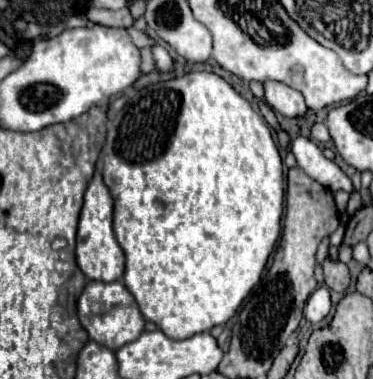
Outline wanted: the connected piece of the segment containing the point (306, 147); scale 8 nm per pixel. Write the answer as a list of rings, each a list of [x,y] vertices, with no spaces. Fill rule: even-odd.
[[[298,136],[298,140],[294,140],[290,144],[290,150],[294,152],[298,166],[316,182],[320,182],[322,186],[328,186],[332,192],[336,190],[346,190],[346,192],[354,192],[352,180],[328,158],[324,158],[322,150],[316,146],[316,142],[312,142],[306,136]]]

